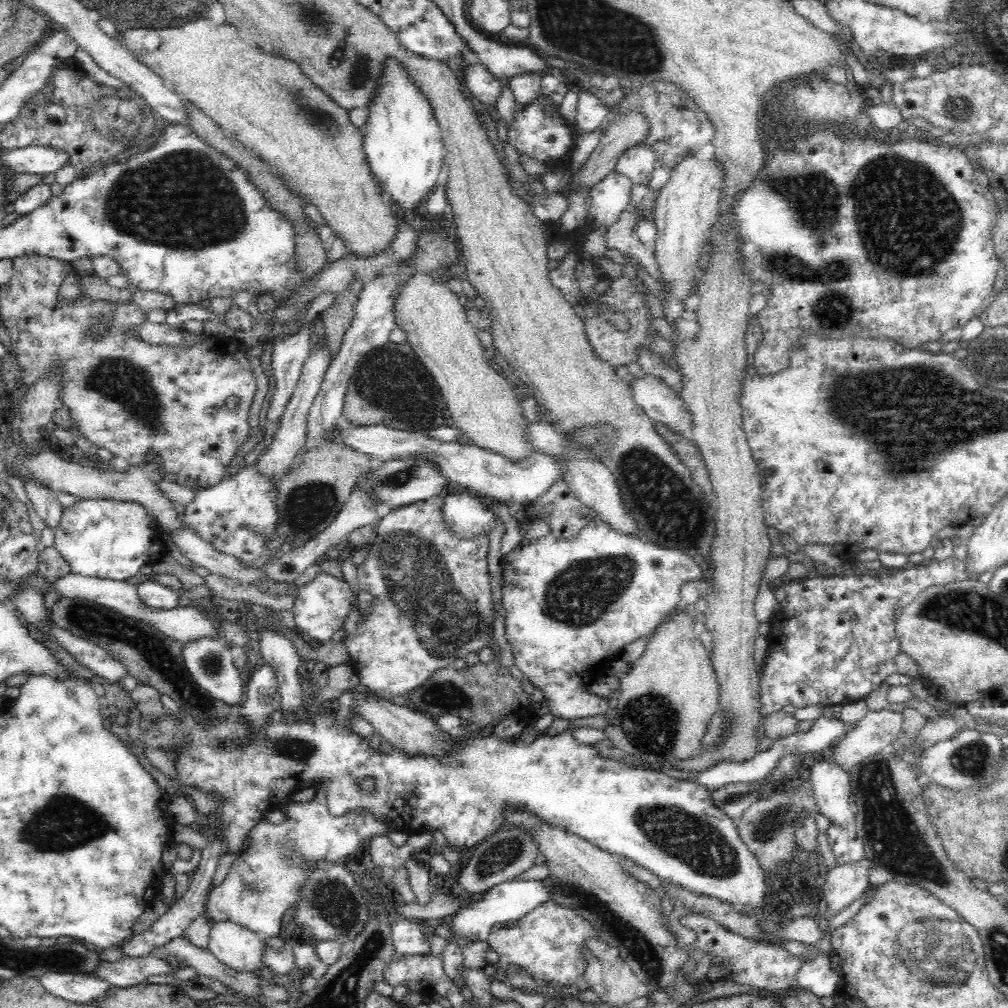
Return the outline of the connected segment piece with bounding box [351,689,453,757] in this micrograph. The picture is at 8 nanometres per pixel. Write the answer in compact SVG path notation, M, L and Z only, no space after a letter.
M353 690L354 700L353 708L374 726L375 730L381 734L385 744L390 744L400 750L400 753L406 753L410 757L427 757L436 755L441 757L453 747L453 740L447 732L441 732L436 726L435 720L425 716L418 710L408 709L404 704L386 701L386 699L364 699L364 690Z

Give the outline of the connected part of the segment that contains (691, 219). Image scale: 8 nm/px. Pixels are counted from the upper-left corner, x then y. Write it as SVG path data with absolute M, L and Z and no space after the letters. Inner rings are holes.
M696 153L687 155L674 164L670 178L660 186L655 203L654 221L657 237L654 253L664 280L668 280L670 292L666 294L666 320L683 315L682 300L690 296L695 286L698 258L704 253L704 244L710 236L712 224L717 222L724 170L716 157L709 160L698 159Z

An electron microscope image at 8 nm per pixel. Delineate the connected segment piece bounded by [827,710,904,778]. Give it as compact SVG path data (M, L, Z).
M881 710L880 712L870 712L865 714L865 717L857 722L852 730L842 736L827 753L827 756L836 764L842 771L852 776L852 768L856 768L858 763L861 763L865 758L876 756L884 750L890 748L890 744L899 735L903 729L904 715L902 712L893 712L889 710Z

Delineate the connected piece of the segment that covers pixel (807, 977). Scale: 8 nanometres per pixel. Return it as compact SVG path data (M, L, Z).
M824 952L814 962L801 964L796 981L816 997L834 997L838 994L837 986L840 978L833 970Z

